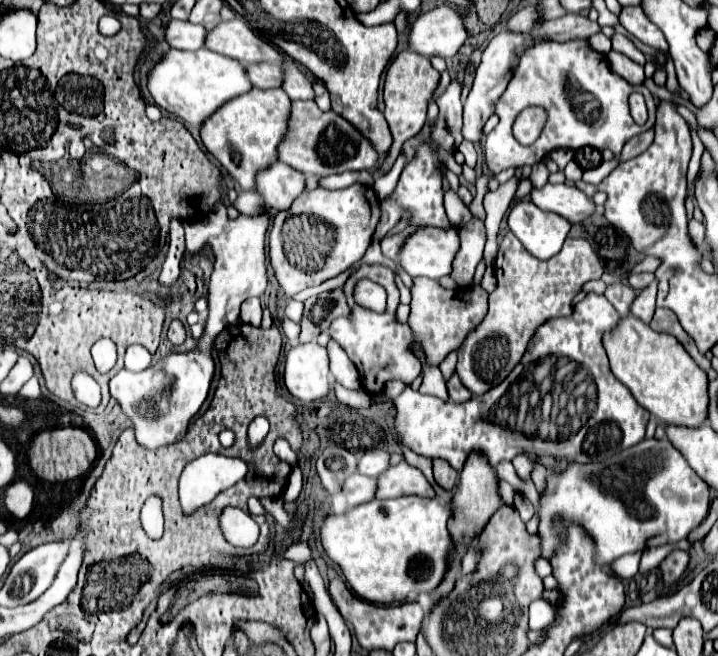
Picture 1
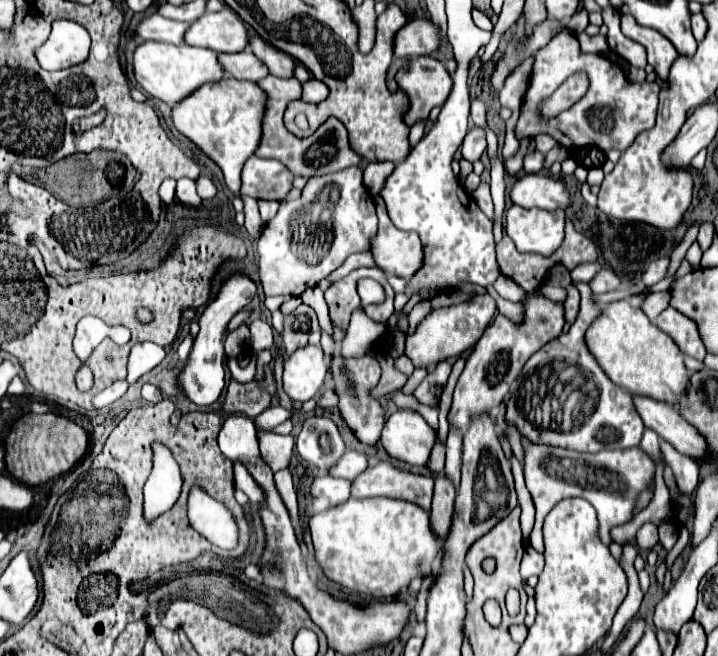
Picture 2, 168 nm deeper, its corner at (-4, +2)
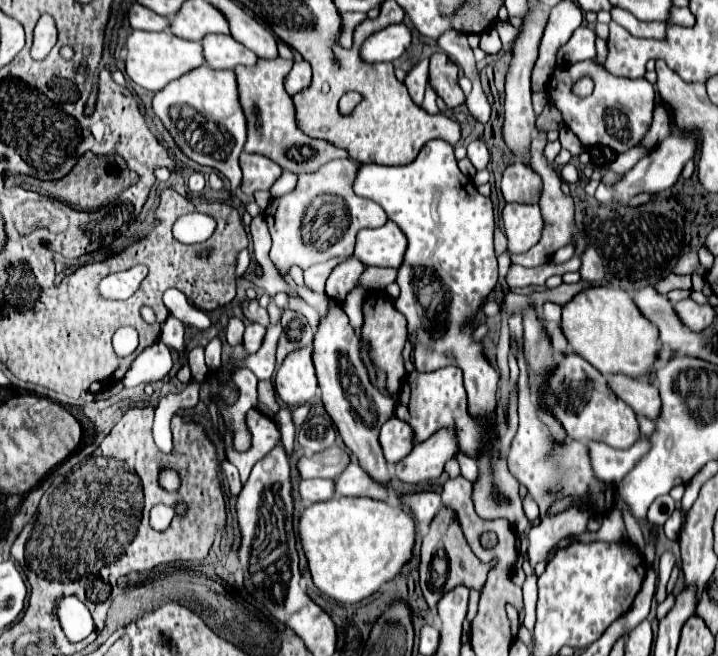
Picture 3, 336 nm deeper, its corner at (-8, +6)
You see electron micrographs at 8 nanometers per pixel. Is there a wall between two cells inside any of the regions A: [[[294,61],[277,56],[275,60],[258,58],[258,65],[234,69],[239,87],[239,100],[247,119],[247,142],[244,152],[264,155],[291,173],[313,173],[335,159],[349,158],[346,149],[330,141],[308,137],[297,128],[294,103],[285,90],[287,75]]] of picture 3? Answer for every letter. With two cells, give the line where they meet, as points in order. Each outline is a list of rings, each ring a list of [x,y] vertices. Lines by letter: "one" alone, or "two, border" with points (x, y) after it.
A: one

